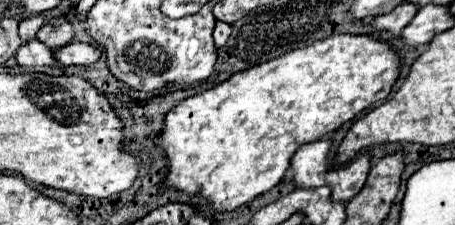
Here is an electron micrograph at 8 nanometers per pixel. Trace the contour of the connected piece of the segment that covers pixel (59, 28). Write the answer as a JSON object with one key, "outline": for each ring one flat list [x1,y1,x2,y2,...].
{"outline":[[63,16,51,18,49,22,45,22,41,26,41,30,37,32,37,40,43,42,45,46,49,46,51,50,57,50,65,44,69,44,73,40,73,28,71,22]]}

